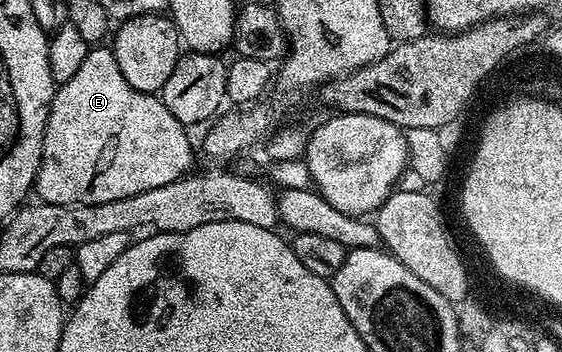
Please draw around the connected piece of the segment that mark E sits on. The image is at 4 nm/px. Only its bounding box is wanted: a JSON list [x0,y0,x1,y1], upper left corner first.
[35,44,193,206]

